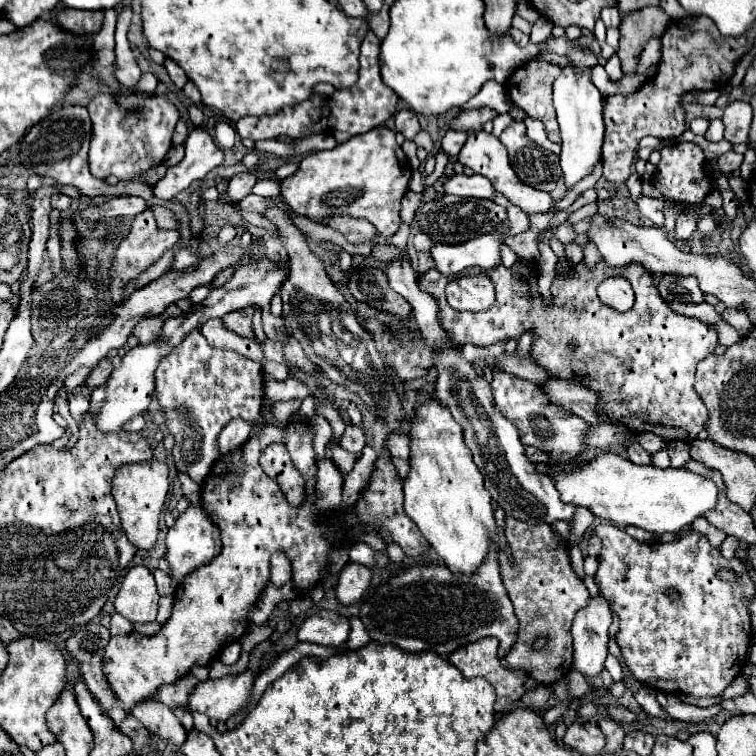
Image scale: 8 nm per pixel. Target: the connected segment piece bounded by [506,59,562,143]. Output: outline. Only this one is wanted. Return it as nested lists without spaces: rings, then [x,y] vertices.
[[[530,59],[506,81],[512,103],[522,107],[528,117],[542,121],[552,143],[561,143],[556,111],[552,105],[552,83],[560,71],[562,69],[554,63],[544,59]]]

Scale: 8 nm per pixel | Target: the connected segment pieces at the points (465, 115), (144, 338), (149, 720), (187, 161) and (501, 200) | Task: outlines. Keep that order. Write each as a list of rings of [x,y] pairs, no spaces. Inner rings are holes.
[[[480,107],[480,109],[472,109],[472,111],[462,111],[454,121],[452,121],[452,129],[462,129],[462,131],[474,131],[474,129],[482,129],[484,123],[492,121],[498,113],[490,107]]]
[[[146,317],[142,319],[136,329],[134,329],[134,335],[138,337],[138,341],[144,345],[148,341],[158,341],[158,331],[162,331],[162,325],[164,325],[164,319],[160,317]]]
[[[156,699],[144,701],[142,705],[134,707],[132,713],[152,735],[160,739],[168,739],[176,747],[182,747],[186,741],[187,731],[182,727],[182,723],[176,719],[176,715],[162,705]]]
[[[196,127],[186,143],[186,157],[176,167],[170,167],[154,187],[154,195],[158,199],[172,199],[182,189],[186,189],[194,179],[204,179],[212,169],[220,167],[224,161],[224,151],[216,145],[216,141],[200,127]]]
[[[496,192],[493,201],[498,203],[498,205],[505,207],[507,210],[509,235],[515,235],[528,230],[528,216],[519,207],[512,205],[504,195],[498,192]]]

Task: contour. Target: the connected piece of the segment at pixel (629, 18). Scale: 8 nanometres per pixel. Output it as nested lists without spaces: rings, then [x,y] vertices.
[[[642,7],[624,15],[620,23],[620,49],[616,53],[624,73],[636,71],[636,55],[642,51],[642,45],[646,45],[652,35],[660,37],[668,21],[670,17],[660,7]]]

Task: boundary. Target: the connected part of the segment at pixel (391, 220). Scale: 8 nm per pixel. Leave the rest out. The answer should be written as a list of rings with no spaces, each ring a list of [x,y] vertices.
[[[382,125],[362,137],[336,145],[330,151],[306,155],[298,171],[282,179],[280,187],[282,197],[298,215],[306,215],[312,221],[334,215],[362,217],[368,219],[380,235],[390,237],[396,233],[400,223],[400,199],[408,191],[410,175],[412,169],[394,141],[394,131]]]

